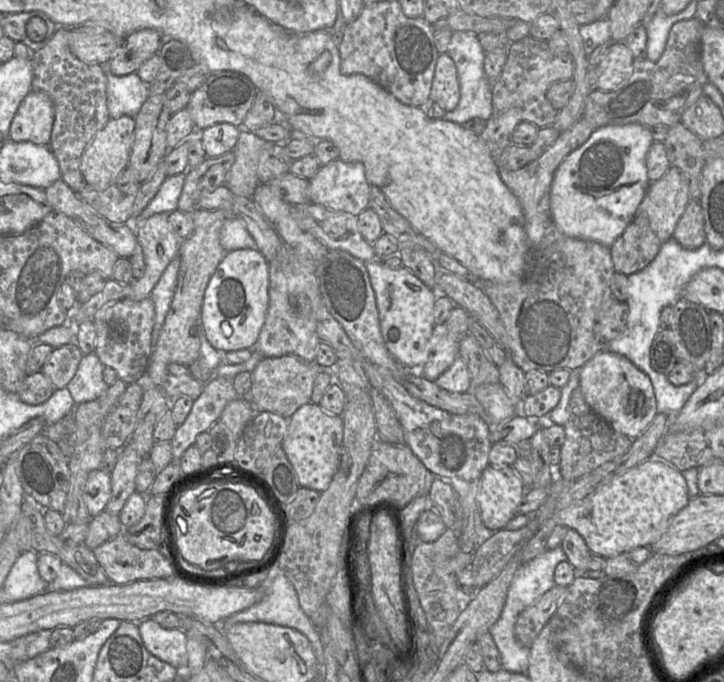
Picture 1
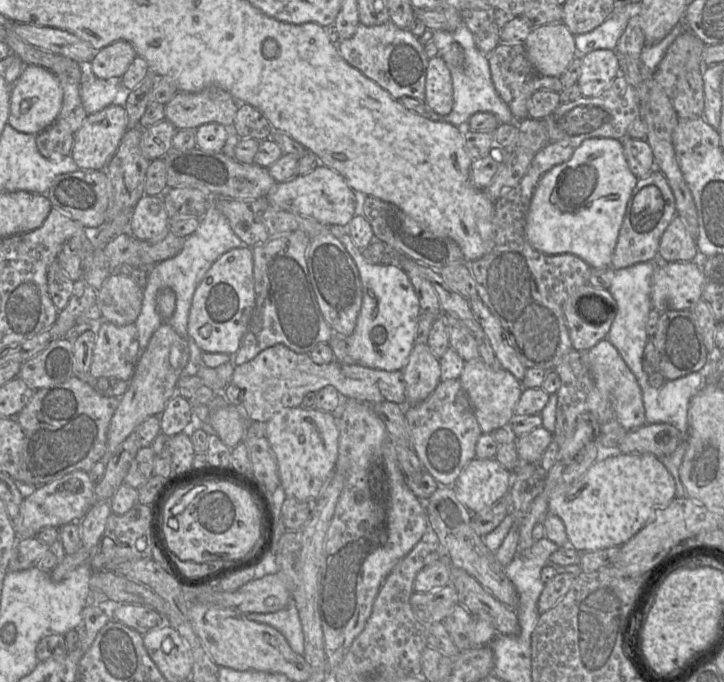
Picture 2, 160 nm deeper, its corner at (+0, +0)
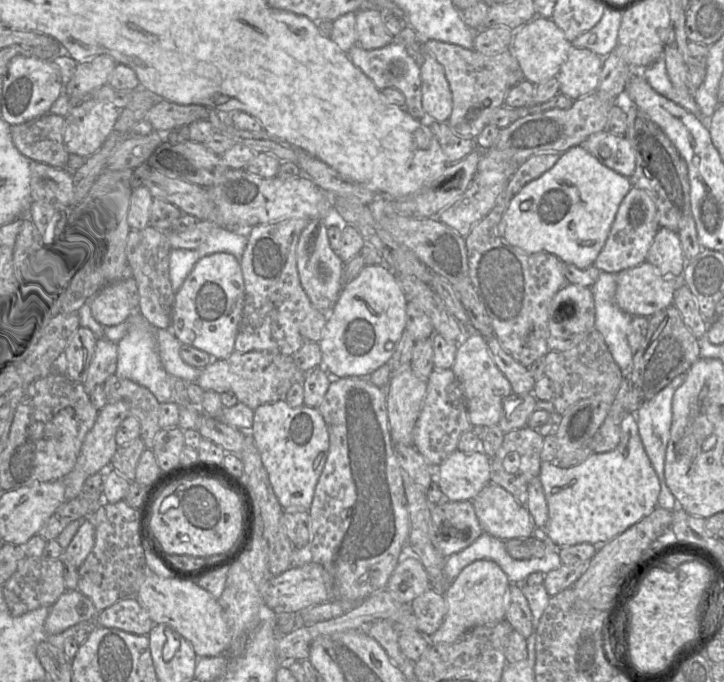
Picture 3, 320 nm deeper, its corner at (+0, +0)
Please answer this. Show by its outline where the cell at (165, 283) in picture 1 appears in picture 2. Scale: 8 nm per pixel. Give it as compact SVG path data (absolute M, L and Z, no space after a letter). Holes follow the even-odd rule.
M214 197L213 203L208 208L206 214L201 218L198 229L186 238L182 250L172 258L166 259L150 267L148 272L148 280L143 290L143 300L141 311L134 324L138 333L138 342L141 352L147 347L153 333L164 322L163 318L157 310L156 296L163 288L171 288L176 294L176 307L172 317L167 320L169 325L189 346L190 358L188 364L183 369L180 377L196 375L201 366L205 366L202 361L203 351L198 347L193 338L188 335L188 317L192 304L194 292L210 269L212 264L224 253L234 248L247 246L233 232L227 218L216 208Z

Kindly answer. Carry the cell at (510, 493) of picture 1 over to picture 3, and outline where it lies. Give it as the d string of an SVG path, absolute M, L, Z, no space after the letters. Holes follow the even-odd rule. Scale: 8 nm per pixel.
M456 449L435 468L435 479L444 494L443 501L472 501L491 481L490 458L483 451L463 452Z

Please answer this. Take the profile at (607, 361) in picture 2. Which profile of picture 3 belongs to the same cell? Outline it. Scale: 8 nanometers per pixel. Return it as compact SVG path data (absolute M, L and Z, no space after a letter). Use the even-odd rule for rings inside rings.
M635 413L626 414L619 427L620 442L612 451L593 452L580 464L568 468L541 462L539 479L549 511L545 532L556 546L583 542L600 546L657 507L660 482L640 439Z

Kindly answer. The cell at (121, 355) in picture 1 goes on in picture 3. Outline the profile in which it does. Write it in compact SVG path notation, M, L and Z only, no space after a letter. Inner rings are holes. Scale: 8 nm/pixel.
M104 337L98 338L93 357L89 364L82 384L87 394L112 375L115 375L118 360L118 343L111 342Z

